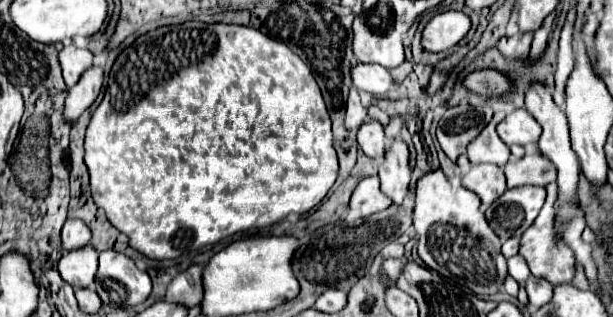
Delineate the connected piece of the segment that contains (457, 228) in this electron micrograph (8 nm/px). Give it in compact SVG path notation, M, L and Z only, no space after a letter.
M440 168L426 172L416 182L414 230L418 236L418 254L426 266L468 286L476 296L490 296L500 290L508 274L506 258L500 252L498 236L480 212L480 198L464 186L454 188Z

